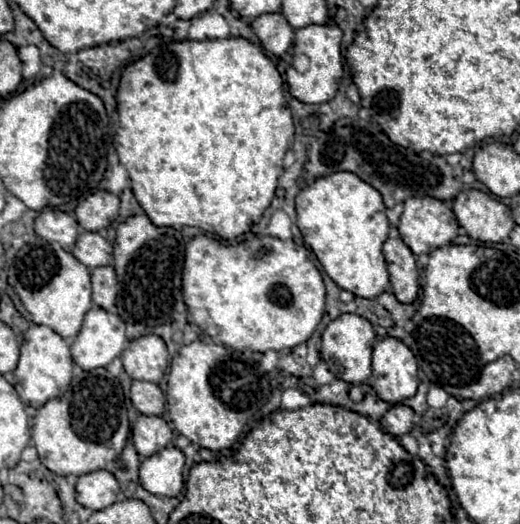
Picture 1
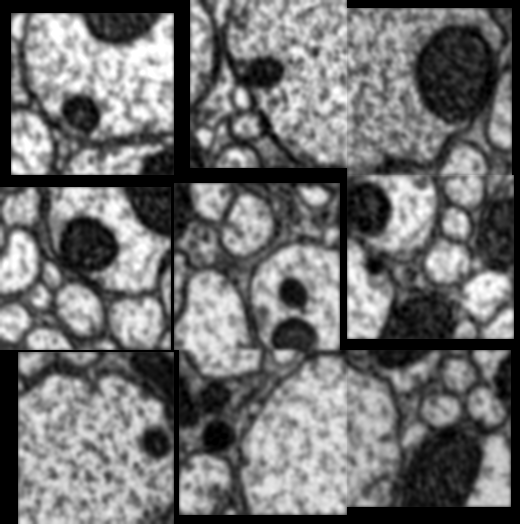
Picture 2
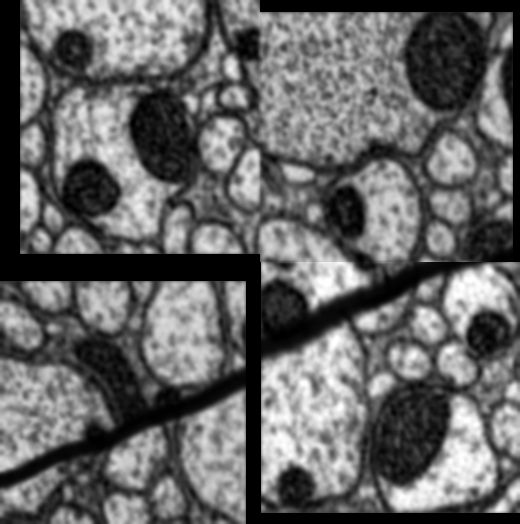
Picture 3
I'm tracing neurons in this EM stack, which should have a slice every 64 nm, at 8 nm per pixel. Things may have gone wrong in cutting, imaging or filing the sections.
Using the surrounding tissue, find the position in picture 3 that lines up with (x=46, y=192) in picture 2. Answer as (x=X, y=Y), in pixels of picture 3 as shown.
(x=51, y=129)

